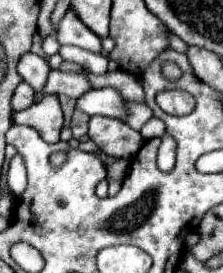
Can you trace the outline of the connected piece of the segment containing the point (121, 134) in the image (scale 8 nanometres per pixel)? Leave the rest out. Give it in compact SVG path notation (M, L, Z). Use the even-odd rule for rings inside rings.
M92 116L88 124L88 136L98 150L112 158L134 158L144 140L140 132L132 130L126 122L106 116Z

